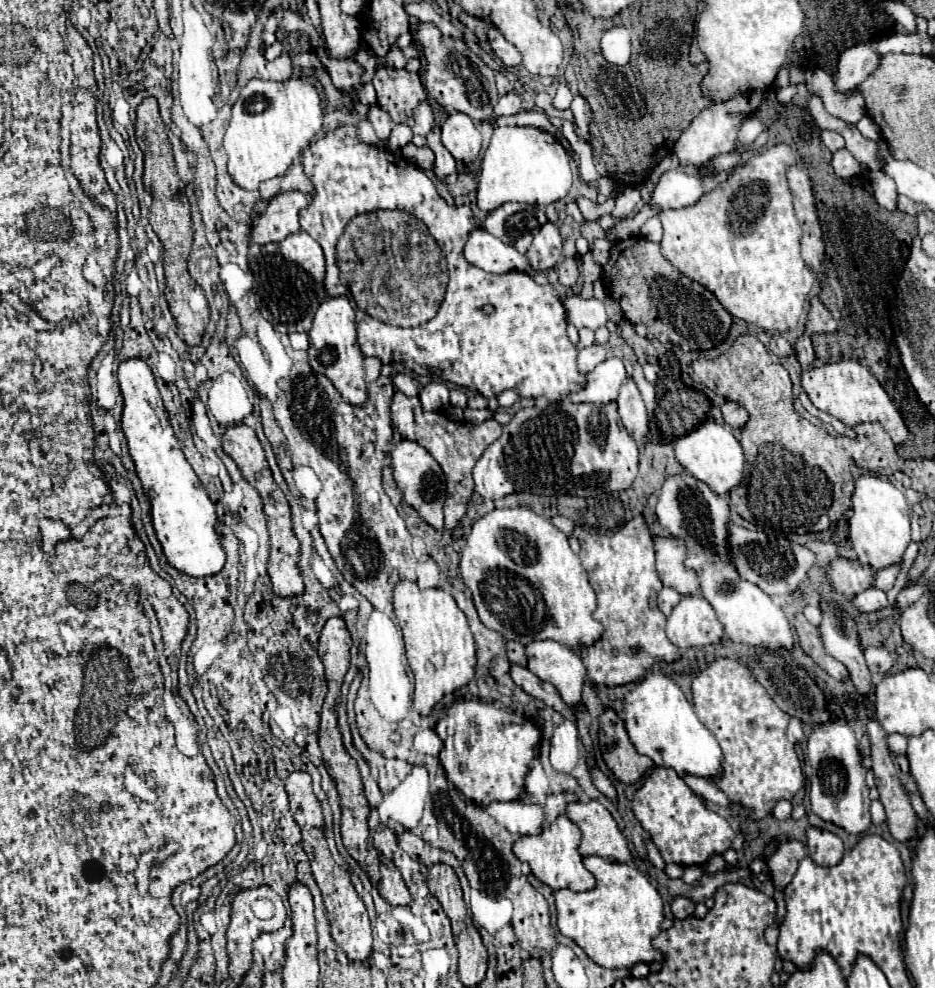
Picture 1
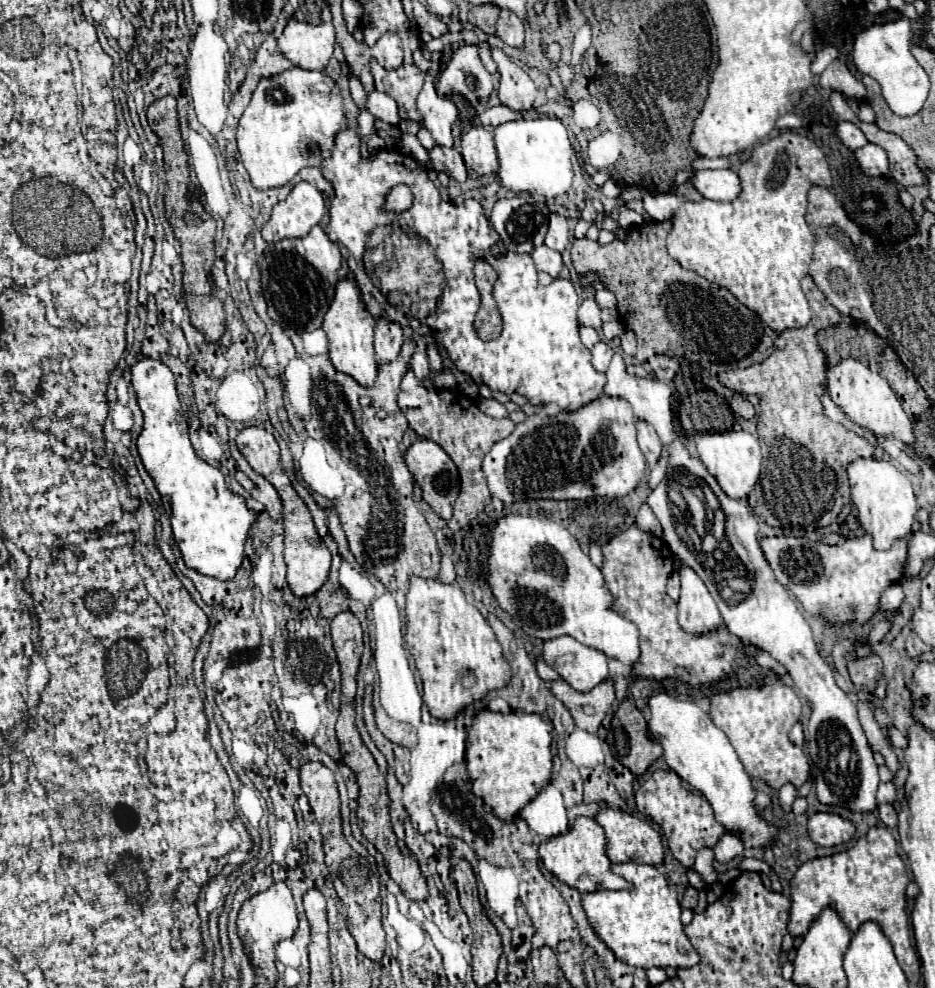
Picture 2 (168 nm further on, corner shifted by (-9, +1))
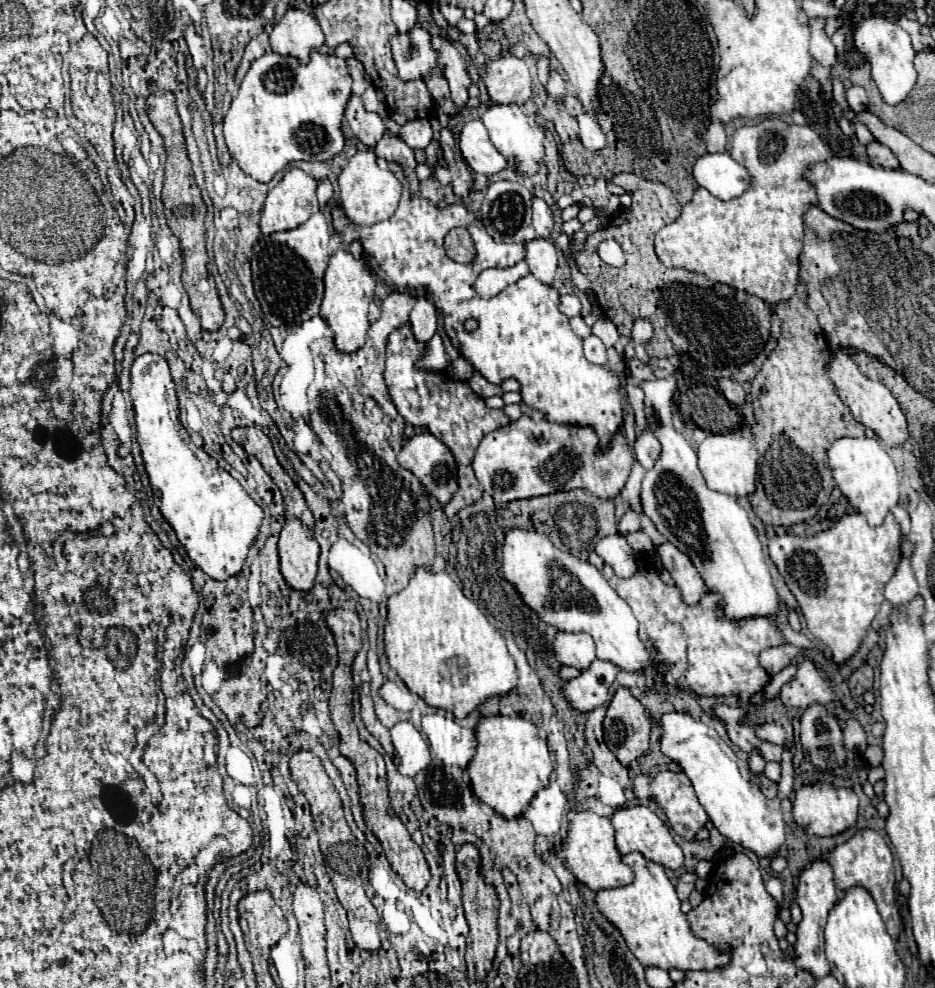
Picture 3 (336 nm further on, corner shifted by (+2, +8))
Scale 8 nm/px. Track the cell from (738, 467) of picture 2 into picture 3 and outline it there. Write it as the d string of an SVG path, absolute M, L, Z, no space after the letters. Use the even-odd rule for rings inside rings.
M731 431L725 435L709 435L703 443L699 443L699 469L709 485L709 489L715 489L725 495L733 497L749 497L755 491L757 481L757 459L759 453L755 449L755 443L745 439L741 431Z

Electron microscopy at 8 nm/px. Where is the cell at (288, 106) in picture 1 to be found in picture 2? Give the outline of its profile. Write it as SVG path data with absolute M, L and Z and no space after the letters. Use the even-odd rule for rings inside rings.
M290 68L282 74L262 78L236 132L240 160L252 184L260 190L284 186L302 168L320 166L322 158L330 156L342 120L340 90L324 72Z

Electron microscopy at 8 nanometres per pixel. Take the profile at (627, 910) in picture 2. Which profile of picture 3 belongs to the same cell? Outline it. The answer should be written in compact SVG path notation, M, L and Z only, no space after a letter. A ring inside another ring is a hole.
M629 853L623 857L623 863L633 867L635 881L625 887L617 889L605 889L597 891L597 907L603 915L607 915L621 935L627 941L627 947L631 953L645 965L645 967L659 967L665 971L681 969L681 971L693 971L693 969L721 969L731 963L731 951L719 949L711 945L705 939L695 937L691 933L687 915L681 911L681 901L675 893L673 883L665 875L665 867L659 863L649 861L641 853Z

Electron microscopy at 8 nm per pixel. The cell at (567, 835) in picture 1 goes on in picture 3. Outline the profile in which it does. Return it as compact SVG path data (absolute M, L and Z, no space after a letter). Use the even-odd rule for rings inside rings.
M579 811L571 817L567 839L563 841L561 849L557 849L557 855L565 861L567 869L577 877L577 881L593 891L623 887L635 879L633 869L629 865L623 865L621 861L621 853L615 845L615 829L611 825L611 819L595 815L591 811Z

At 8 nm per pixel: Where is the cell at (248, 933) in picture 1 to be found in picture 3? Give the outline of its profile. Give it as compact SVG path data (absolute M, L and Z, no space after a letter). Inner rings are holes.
M265 891L245 895L239 903L239 913L249 953L271 953L271 947L287 933L283 911Z

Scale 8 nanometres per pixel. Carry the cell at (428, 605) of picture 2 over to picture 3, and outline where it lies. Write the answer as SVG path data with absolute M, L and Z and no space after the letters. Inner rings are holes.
M417 569L409 585L391 595L387 601L387 623L385 623L385 653L389 665L397 671L401 681L417 693L429 707L445 709L455 717L467 717L479 705L493 697L503 697L511 693L517 685L515 661L507 651L505 639L481 613L481 609L463 595L461 585L457 585L445 571L431 573Z

